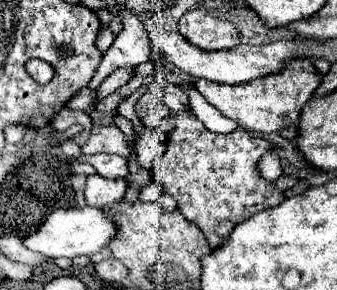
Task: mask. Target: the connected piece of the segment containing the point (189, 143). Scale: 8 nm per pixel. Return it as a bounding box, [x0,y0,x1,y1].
[154,112,296,248]

